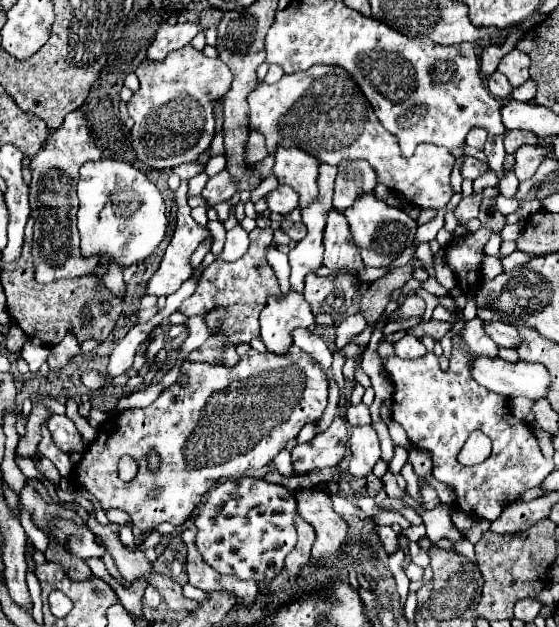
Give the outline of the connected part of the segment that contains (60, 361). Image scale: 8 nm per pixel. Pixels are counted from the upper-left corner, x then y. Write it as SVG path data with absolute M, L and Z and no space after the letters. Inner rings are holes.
M68 331L68 333L66 333L66 339L62 339L62 341L56 343L56 345L52 345L52 359L48 359L50 369L52 369L52 371L62 369L62 367L64 367L74 355L78 355L78 353L80 353L80 345L78 345L74 333Z

